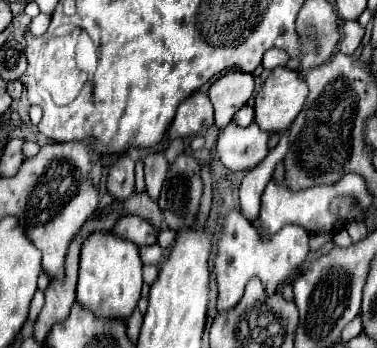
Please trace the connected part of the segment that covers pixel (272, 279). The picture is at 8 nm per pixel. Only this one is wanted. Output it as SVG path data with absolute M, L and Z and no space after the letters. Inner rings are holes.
M230 210L224 218L224 226L218 236L218 252L214 258L214 272L218 282L218 312L234 308L252 278L260 278L266 288L266 294L270 296L284 282L288 282L288 278L298 276L300 266L308 256L306 236L308 234L306 230L302 230L302 226L284 226L272 238L262 238L256 226L248 218L244 218L240 210Z

